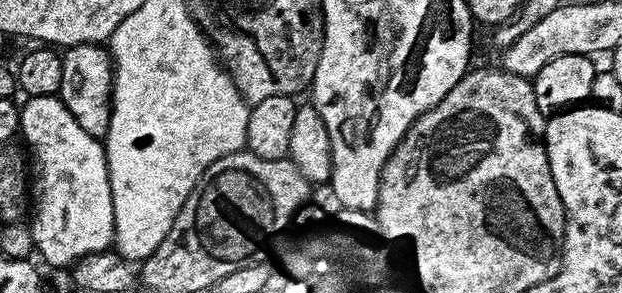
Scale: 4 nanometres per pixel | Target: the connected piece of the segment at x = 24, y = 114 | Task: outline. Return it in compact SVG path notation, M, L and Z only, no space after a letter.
M50 94L49 96L37 96L36 98L27 98L22 103L19 112L19 129L21 138L31 145L31 150L35 153L35 162L39 165L39 207L35 210L35 224L33 223L34 233L34 249L40 254L51 266L67 266L74 267L80 258L87 258L91 254L99 254L103 250L112 249L115 240L115 217L113 216L113 196L111 195L111 185L109 184L109 172L107 171L107 151L104 143L100 139L95 138L89 132L85 132L85 128L81 128L81 124L77 124L77 120L73 120L73 112L69 112L69 108L65 108L65 104L58 96Z

